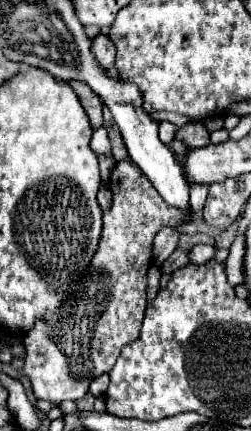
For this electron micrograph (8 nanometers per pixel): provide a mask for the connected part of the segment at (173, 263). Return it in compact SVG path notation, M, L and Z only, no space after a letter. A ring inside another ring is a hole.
M175 250L175 252L161 264L161 274L167 274L169 270L177 270L177 268L181 268L183 264L189 264L187 250Z

